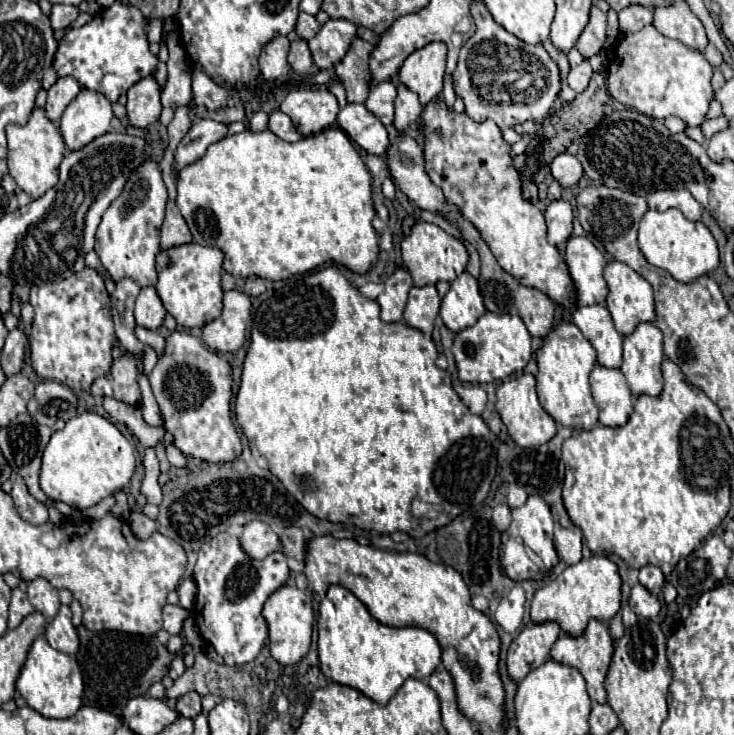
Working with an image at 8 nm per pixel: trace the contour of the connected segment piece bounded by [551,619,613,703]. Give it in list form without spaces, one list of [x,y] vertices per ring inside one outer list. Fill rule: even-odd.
[[[591,619],[589,625],[585,627],[583,635],[579,637],[573,637],[573,635],[567,635],[567,633],[561,633],[559,639],[555,641],[553,649],[551,649],[551,657],[559,663],[565,663],[565,665],[571,665],[575,667],[587,681],[587,689],[589,689],[589,697],[597,703],[605,703],[607,701],[607,693],[605,693],[605,675],[607,675],[607,669],[609,669],[609,663],[611,663],[611,655],[613,655],[613,639],[607,631],[607,627],[597,621],[597,619]]]

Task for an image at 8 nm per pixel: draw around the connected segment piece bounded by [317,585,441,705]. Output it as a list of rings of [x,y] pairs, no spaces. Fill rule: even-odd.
[[[331,585],[319,605],[317,631],[321,673],[335,683],[361,691],[379,705],[387,705],[405,679],[425,679],[441,663],[441,647],[435,635],[419,627],[397,629],[379,623],[349,589],[339,585]]]

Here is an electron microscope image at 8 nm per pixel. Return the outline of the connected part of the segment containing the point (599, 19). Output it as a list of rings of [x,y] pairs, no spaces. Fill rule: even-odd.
[[[593,7],[591,19],[575,47],[579,49],[579,53],[585,59],[589,59],[603,49],[603,43],[605,43],[605,13],[601,13],[597,7]]]

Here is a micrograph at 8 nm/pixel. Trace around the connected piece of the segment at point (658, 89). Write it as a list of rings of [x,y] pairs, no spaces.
[[[647,25],[643,31],[625,35],[619,41],[607,67],[607,89],[615,101],[651,119],[675,115],[689,127],[701,127],[713,99],[711,75],[713,67],[699,51],[691,51],[675,39],[667,39],[653,25]]]

